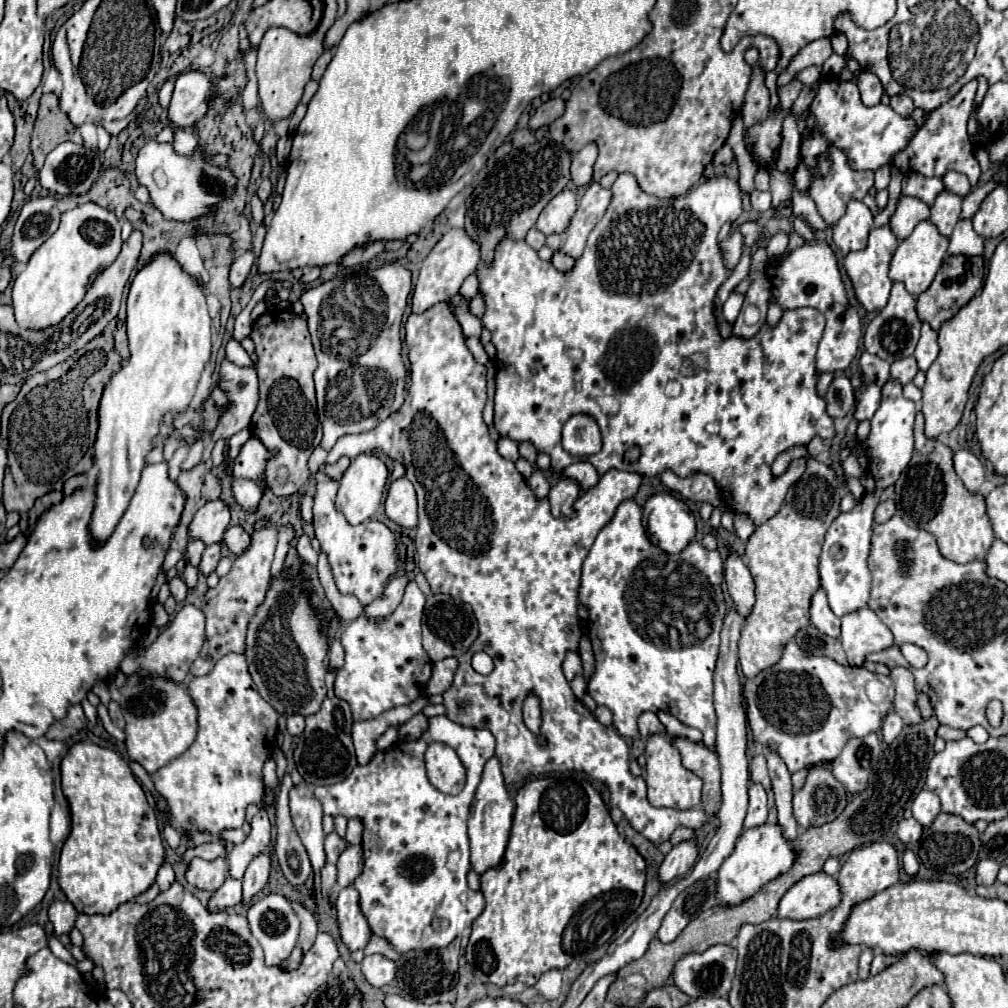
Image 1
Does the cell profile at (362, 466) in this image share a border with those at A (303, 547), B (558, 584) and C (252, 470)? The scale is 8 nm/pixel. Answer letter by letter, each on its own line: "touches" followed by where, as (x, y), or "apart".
A: apart
B: touches (361, 453)
C: apart

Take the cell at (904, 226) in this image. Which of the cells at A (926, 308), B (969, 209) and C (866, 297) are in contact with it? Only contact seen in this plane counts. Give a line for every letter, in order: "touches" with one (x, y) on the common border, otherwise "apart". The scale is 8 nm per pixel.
A: apart
B: apart
C: touches (893, 233)

